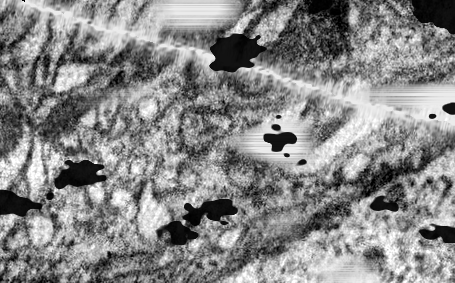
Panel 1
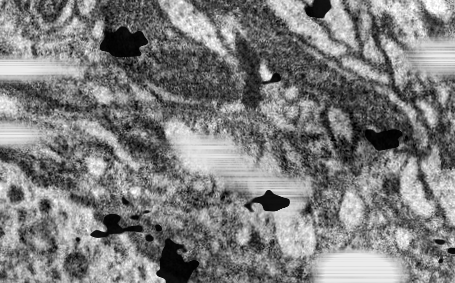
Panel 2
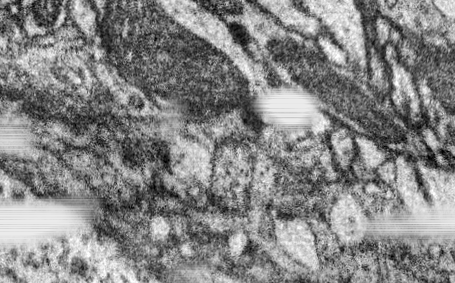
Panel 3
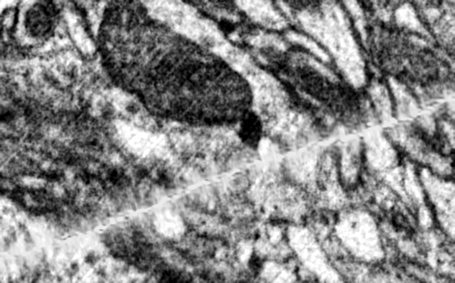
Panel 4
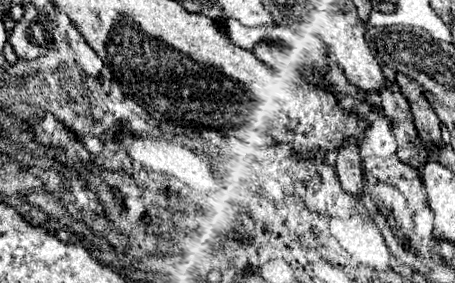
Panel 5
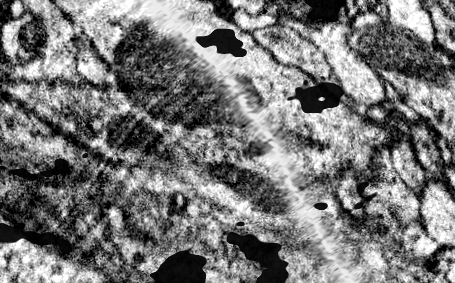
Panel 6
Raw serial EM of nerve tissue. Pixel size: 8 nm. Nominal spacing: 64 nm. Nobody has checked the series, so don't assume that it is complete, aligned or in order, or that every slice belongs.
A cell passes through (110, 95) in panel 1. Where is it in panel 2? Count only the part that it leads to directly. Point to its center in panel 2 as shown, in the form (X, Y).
(340, 124)

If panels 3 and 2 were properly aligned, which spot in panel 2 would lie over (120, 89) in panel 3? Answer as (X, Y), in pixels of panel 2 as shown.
(122, 91)

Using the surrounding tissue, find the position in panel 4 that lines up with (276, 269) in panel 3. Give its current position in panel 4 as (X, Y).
(285, 270)

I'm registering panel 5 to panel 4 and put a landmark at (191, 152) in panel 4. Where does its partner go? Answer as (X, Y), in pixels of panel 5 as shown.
(191, 153)

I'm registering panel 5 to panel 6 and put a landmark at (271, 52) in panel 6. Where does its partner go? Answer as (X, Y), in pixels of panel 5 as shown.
(269, 65)

